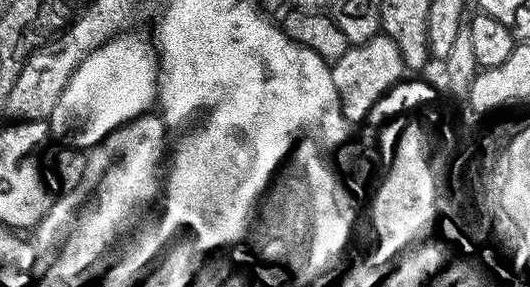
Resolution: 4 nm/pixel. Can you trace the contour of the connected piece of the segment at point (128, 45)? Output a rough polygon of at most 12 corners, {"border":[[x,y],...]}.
{"border":[[134,31],[68,79],[51,134],[90,151],[158,96],[156,49]]}

